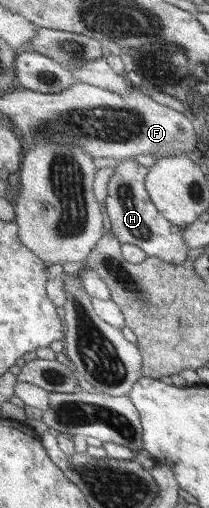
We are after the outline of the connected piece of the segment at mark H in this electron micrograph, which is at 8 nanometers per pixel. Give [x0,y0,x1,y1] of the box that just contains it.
[105,159,190,264]

